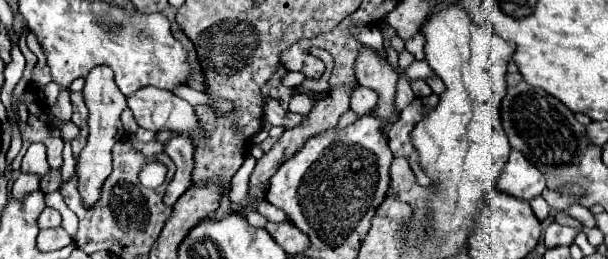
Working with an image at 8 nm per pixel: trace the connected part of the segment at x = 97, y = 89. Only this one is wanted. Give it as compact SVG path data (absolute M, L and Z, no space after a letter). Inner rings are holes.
M93 68L93 72L89 72L87 80L85 80L85 88L83 88L83 96L85 96L85 104L89 108L89 136L87 136L87 146L81 150L81 154L75 158L75 172L77 172L77 188L83 200L85 208L93 208L93 204L97 204L97 200L101 198L101 186L105 182L105 178L111 174L111 148L115 142L119 142L125 136L125 130L121 126L121 112L127 108L127 100L121 94L121 90L117 88L115 80L113 80L113 70L111 68Z

